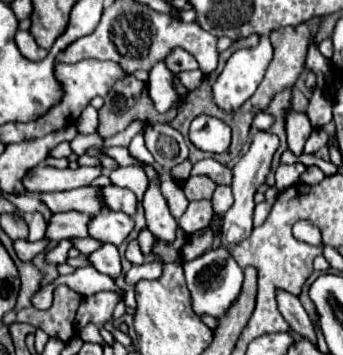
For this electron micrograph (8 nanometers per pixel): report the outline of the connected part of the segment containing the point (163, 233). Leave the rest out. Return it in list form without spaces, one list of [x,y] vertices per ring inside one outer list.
[[[143,165],[149,177],[149,189],[145,191],[143,197],[143,207],[145,207],[145,219],[147,219],[147,229],[153,233],[153,237],[157,241],[163,243],[173,243],[175,241],[175,233],[177,233],[177,221],[175,217],[169,213],[167,201],[163,199],[161,191],[159,191],[159,179],[155,177],[155,171],[151,165]]]

